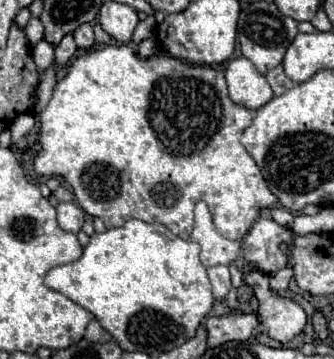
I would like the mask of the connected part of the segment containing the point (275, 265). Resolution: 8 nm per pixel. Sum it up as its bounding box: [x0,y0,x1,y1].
[243,218,291,274]

